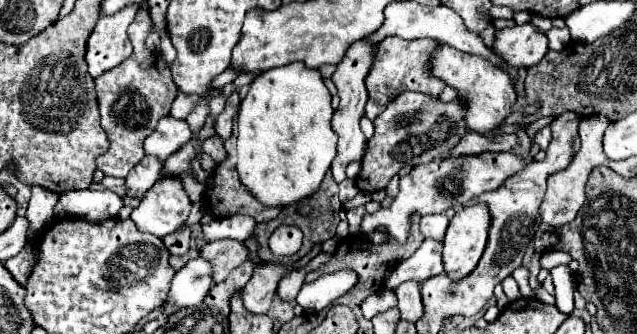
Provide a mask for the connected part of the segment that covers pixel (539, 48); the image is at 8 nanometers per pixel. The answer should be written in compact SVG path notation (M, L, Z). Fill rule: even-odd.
M532 23L496 31L494 53L506 57L514 67L536 65L548 51L548 37Z

